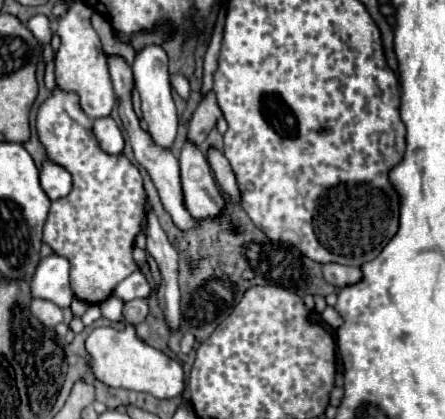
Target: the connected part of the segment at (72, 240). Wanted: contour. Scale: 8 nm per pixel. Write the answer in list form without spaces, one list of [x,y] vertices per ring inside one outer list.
[[[53,90],[53,96],[39,108],[37,114],[37,132],[41,144],[47,150],[47,158],[67,168],[73,176],[73,190],[51,204],[45,228],[43,242],[53,248],[55,254],[65,256],[71,262],[71,288],[73,294],[89,304],[99,304],[107,296],[113,294],[113,288],[131,276],[137,270],[137,264],[131,256],[133,238],[141,230],[143,224],[143,208],[145,208],[145,190],[139,170],[123,156],[123,154],[107,154],[101,150],[93,130],[93,122],[85,116],[85,112],[77,104],[77,96],[73,92]]]

